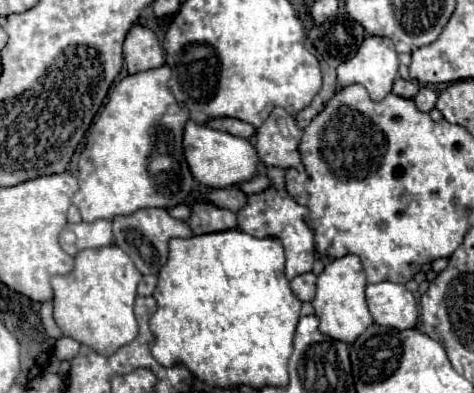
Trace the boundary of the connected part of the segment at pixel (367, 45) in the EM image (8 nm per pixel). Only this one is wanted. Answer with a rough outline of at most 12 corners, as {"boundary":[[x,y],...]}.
{"boundary":[[364,37],[338,67],[342,87],[362,83],[374,101],[398,77],[386,37]]}

